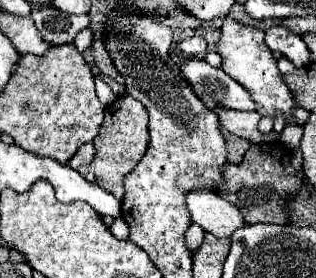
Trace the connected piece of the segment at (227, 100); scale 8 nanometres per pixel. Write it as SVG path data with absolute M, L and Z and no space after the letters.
M191 59L187 65L181 65L181 71L185 75L185 79L193 85L195 95L209 107L227 107L227 109L239 109L239 111L255 111L255 103L249 95L249 91L237 83L235 79L231 79L223 69L215 69L209 63L201 61L201 59Z

